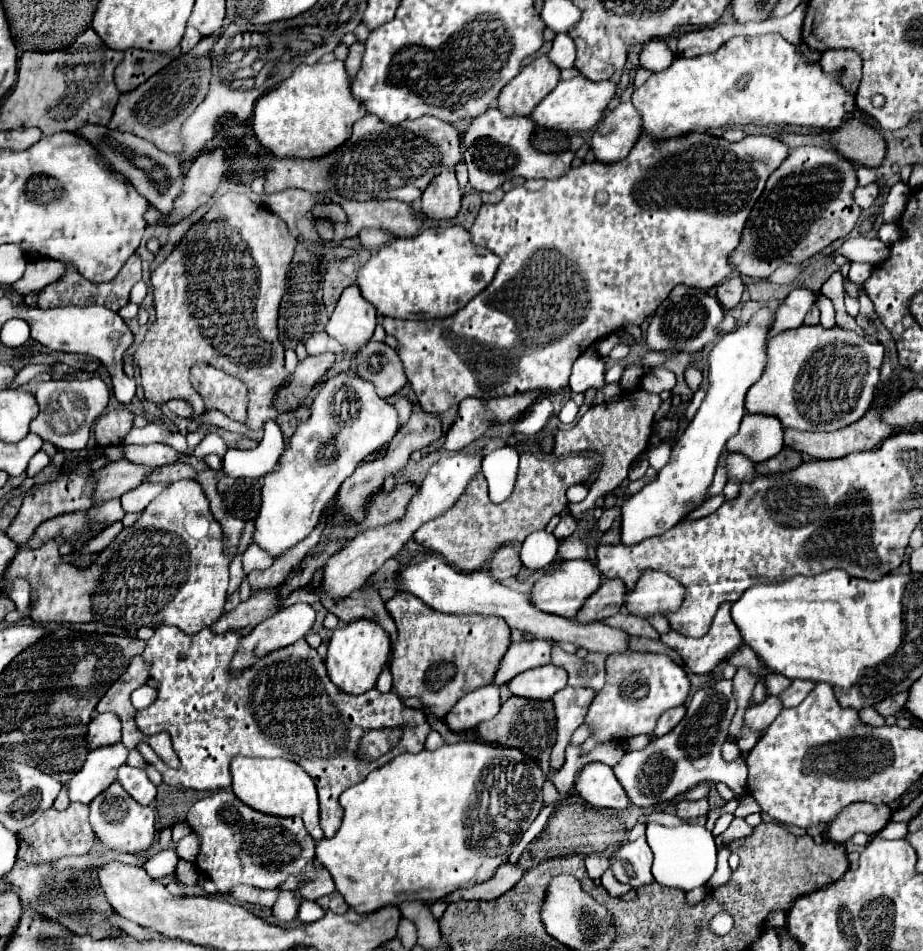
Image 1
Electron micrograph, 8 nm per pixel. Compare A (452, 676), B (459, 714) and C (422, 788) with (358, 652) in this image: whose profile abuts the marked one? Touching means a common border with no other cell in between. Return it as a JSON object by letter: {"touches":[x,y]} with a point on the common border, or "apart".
{"A":{"touches":[390,655]},"B":"apart","C":"apart"}

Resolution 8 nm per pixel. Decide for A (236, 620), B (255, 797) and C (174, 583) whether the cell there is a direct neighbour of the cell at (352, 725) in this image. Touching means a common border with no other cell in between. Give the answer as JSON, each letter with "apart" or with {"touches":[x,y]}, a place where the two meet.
{"A":{"touches":[225,631]},"B":{"touches":[290,761]},"C":{"touches":[181,629]}}

